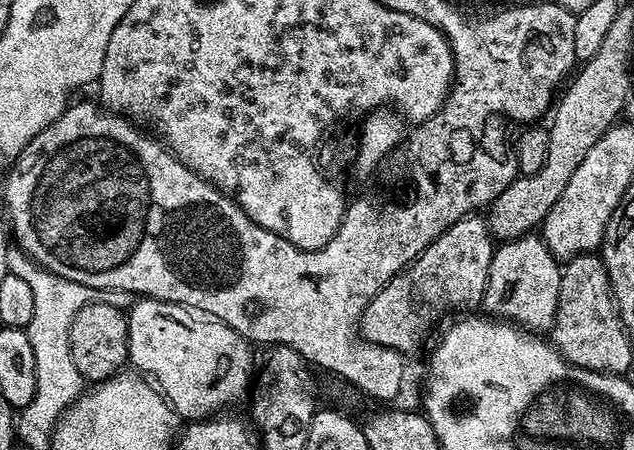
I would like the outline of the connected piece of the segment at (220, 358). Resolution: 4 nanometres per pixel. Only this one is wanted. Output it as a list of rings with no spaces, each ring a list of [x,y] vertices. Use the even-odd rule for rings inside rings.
[[[139,297],[126,312],[128,321],[128,360],[136,372],[153,380],[154,386],[170,403],[175,414],[183,421],[198,421],[218,416],[226,407],[248,398],[253,387],[253,372],[257,367],[252,344],[220,319],[204,317],[190,307],[166,303],[160,299]]]

